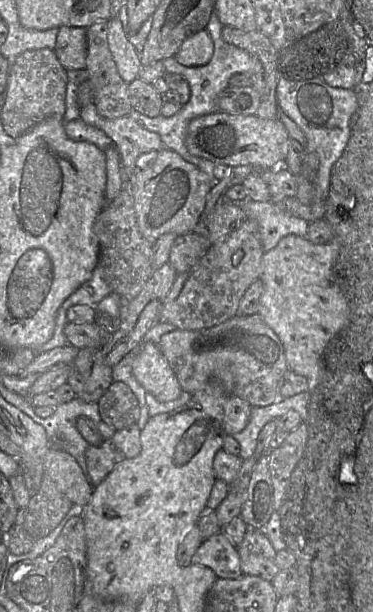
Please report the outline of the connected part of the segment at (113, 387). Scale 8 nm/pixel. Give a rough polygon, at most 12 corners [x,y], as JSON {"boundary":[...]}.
{"boundary":[[112,381],[97,405],[115,430],[134,422],[136,398]]}

